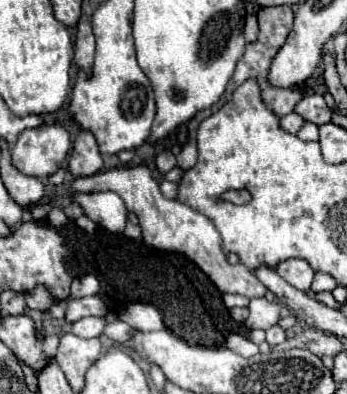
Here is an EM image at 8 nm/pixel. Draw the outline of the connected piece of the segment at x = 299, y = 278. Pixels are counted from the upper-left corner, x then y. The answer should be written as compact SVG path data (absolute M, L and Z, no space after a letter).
M290 258L290 260L280 262L278 268L276 268L276 272L288 284L292 284L294 288L304 290L304 292L310 290L310 284L314 280L314 270L310 268L310 264L306 260L300 260L300 258Z

